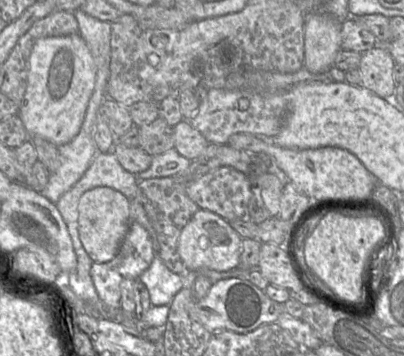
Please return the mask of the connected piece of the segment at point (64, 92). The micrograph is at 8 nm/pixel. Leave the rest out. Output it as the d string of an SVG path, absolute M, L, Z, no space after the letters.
M79 33L37 39L28 61L26 90L18 108L28 137L42 137L56 146L73 140L83 123L95 80L93 57Z

